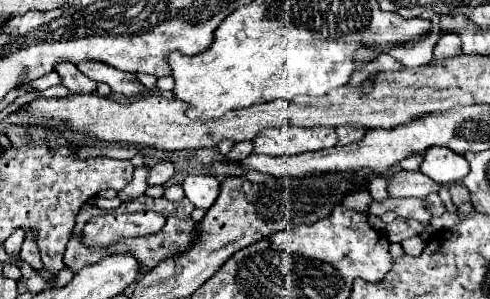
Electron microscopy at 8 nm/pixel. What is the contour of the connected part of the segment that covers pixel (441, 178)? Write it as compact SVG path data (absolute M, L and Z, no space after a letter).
M433 147L425 153L421 173L441 185L451 185L469 173L469 163L463 155L453 153L449 147Z

